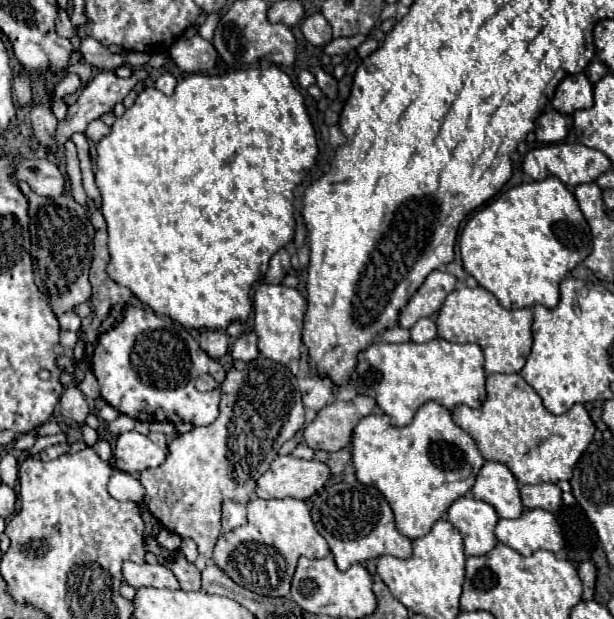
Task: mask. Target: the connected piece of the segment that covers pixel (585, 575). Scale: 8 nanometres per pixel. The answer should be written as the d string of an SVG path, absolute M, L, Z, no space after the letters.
M586 561L586 563L580 563L578 567L578 575L580 575L580 581L582 581L582 587L584 587L584 593L582 593L582 599L592 599L594 597L594 581L596 581L596 567Z

